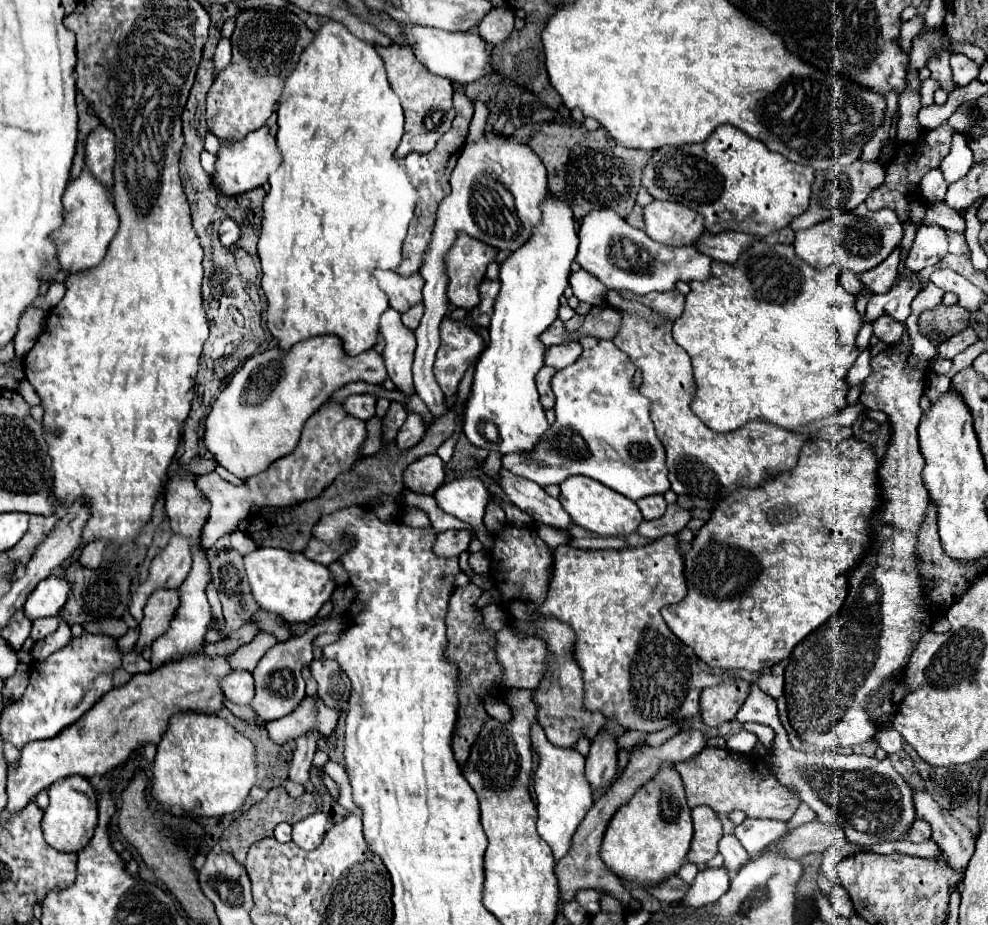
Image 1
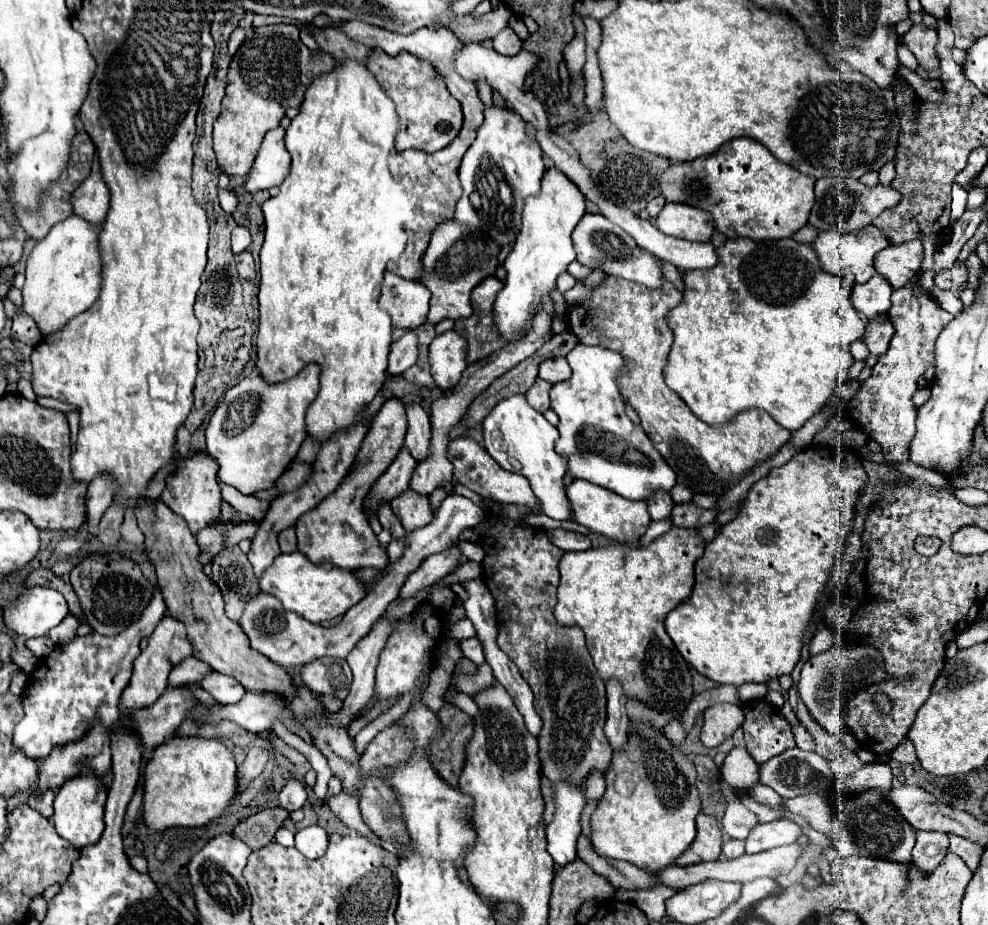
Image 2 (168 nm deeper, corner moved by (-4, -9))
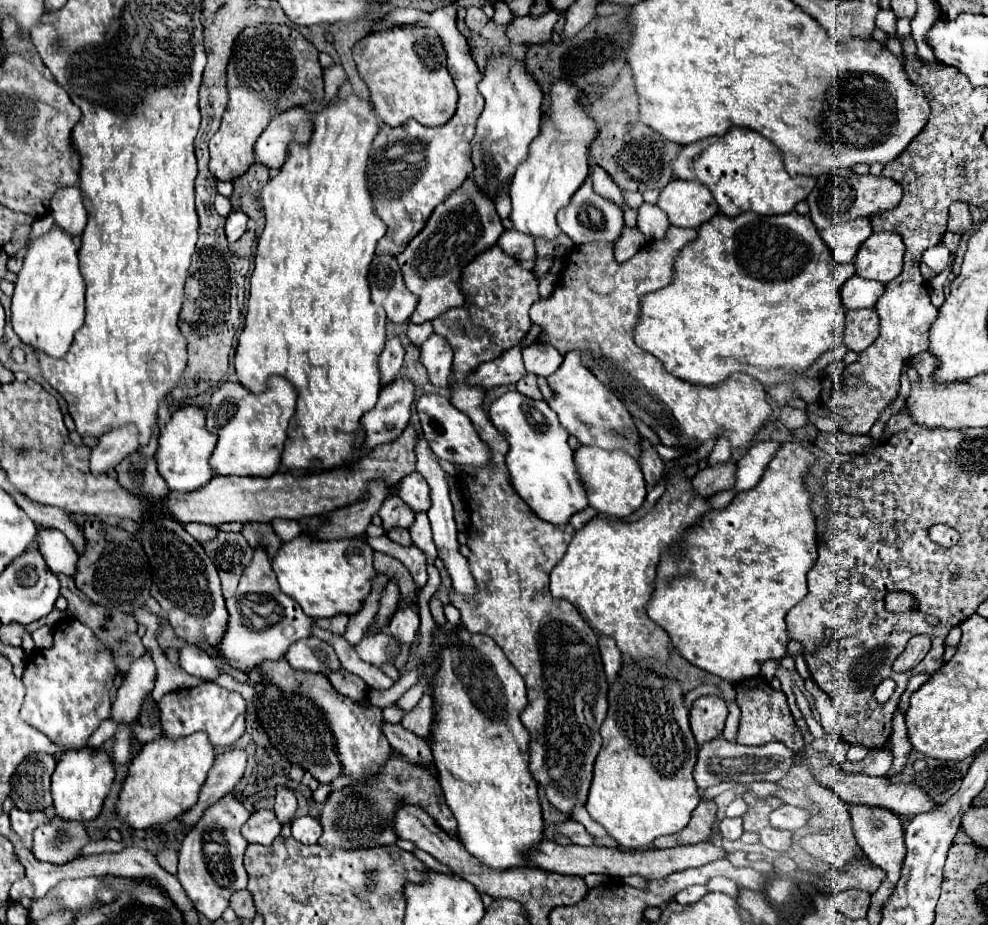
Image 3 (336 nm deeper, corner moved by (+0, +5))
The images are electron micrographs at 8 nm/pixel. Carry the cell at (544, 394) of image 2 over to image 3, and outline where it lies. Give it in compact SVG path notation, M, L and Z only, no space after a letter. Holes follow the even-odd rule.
M528 373L524 379L520 379L516 383L516 389L530 399L542 399L542 393L538 389L538 377L534 373Z

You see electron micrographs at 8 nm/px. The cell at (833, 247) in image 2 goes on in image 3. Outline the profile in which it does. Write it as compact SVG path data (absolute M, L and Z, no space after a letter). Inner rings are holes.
M858 217L854 221L846 221L840 225L832 225L820 231L824 243L832 249L838 263L852 263L860 245L872 233L872 223L868 217Z

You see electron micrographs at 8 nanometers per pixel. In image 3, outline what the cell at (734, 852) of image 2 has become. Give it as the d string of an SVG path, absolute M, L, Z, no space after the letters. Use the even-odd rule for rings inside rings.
M736 817L736 819L724 819L722 823L720 823L720 833L722 833L722 837L726 837L726 839L740 839L740 835L744 833L742 831L742 819L740 817Z

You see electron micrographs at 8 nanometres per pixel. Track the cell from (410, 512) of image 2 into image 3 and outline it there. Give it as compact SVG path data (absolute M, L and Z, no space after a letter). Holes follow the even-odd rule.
M392 493L386 497L378 515L384 521L382 523L384 529L390 529L390 527L410 527L414 523L416 513L396 493Z

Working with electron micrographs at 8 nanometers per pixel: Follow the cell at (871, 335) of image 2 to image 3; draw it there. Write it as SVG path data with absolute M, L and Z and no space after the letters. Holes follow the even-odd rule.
M854 309L846 315L844 345L852 351L864 351L880 333L880 319L876 309Z

